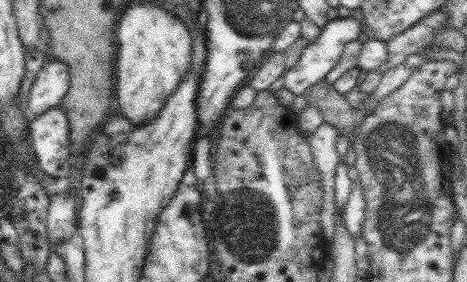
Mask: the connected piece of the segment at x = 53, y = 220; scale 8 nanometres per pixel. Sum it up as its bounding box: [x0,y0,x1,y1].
[46,191,78,245]

